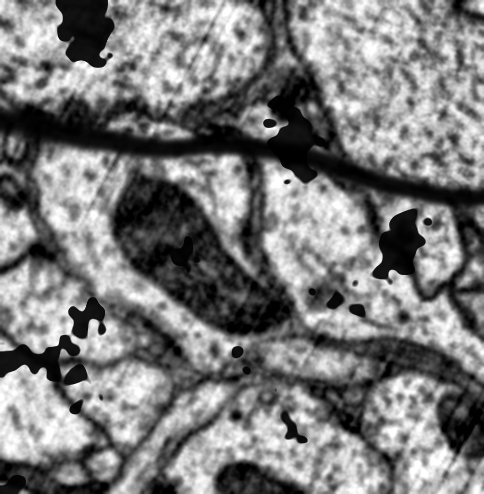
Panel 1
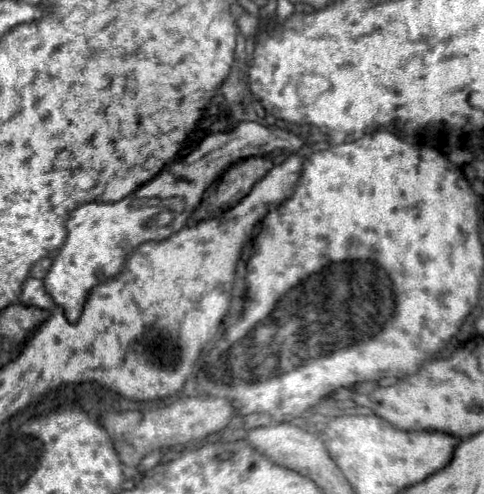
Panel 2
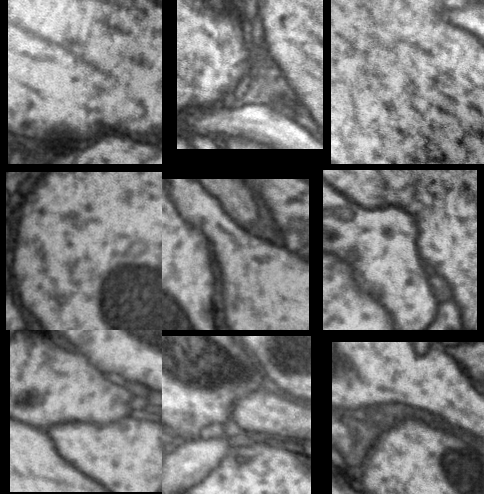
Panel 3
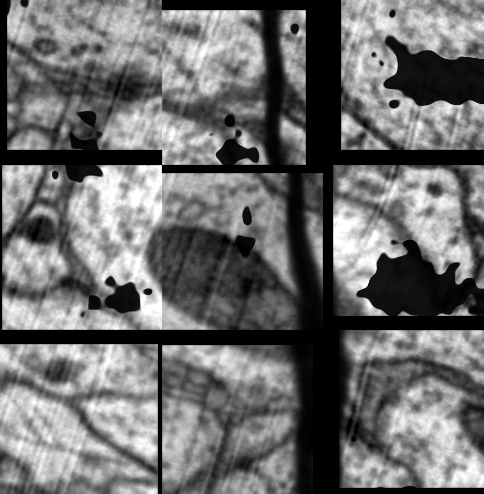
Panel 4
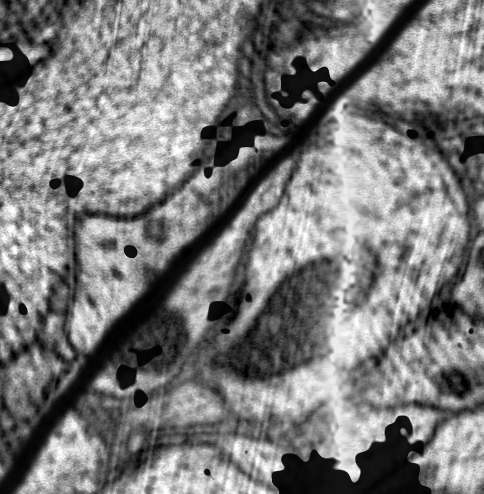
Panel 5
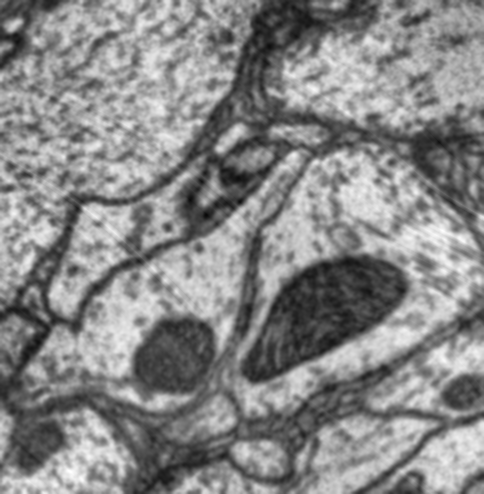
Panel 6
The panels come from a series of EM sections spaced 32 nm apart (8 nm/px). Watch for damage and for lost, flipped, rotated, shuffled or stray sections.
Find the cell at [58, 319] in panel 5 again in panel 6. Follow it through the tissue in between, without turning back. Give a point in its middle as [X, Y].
[33, 301]

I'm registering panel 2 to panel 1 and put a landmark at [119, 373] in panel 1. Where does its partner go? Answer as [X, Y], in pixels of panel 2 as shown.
[385, 434]

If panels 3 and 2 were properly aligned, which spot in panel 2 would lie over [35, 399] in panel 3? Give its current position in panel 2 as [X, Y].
[473, 408]

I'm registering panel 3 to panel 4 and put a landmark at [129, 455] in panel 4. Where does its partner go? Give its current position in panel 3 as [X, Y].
[92, 479]

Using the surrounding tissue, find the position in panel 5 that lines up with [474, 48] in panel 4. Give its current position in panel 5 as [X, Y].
[67, 106]

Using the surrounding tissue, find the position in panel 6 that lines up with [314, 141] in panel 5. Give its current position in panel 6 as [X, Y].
[321, 149]

